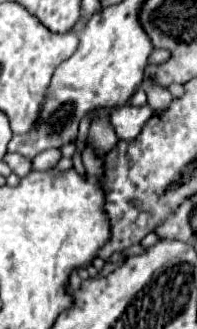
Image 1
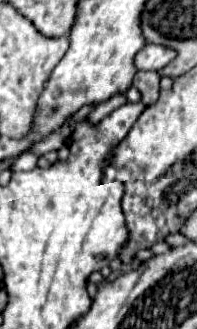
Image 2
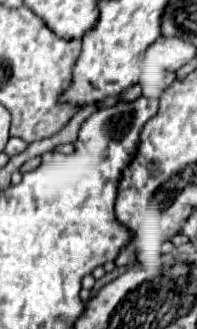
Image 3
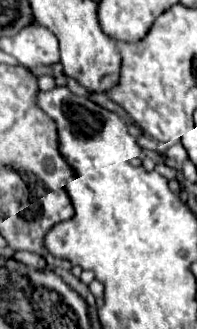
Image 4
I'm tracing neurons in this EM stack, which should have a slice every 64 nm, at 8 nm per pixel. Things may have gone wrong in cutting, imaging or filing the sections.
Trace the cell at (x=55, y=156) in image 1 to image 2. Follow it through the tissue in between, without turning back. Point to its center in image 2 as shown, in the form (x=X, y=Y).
(x=27, y=162)

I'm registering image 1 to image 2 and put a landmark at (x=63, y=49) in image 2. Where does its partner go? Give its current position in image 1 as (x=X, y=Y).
(x=74, y=48)

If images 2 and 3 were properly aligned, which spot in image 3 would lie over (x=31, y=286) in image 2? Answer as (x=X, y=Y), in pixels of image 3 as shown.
(x=20, y=287)

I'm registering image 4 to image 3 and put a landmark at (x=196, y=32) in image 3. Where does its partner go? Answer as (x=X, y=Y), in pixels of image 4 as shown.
(x=8, y=29)

